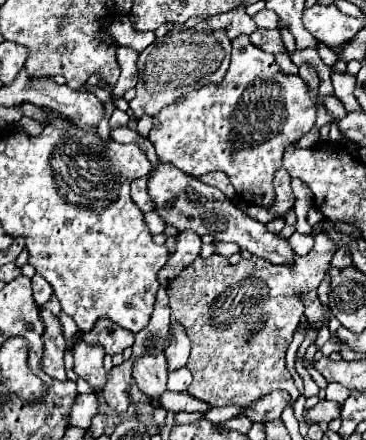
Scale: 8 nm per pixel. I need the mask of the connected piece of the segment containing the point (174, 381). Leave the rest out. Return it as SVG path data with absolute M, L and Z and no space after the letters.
M187 367L175 369L169 373L169 389L171 391L185 391L191 383L191 371Z

